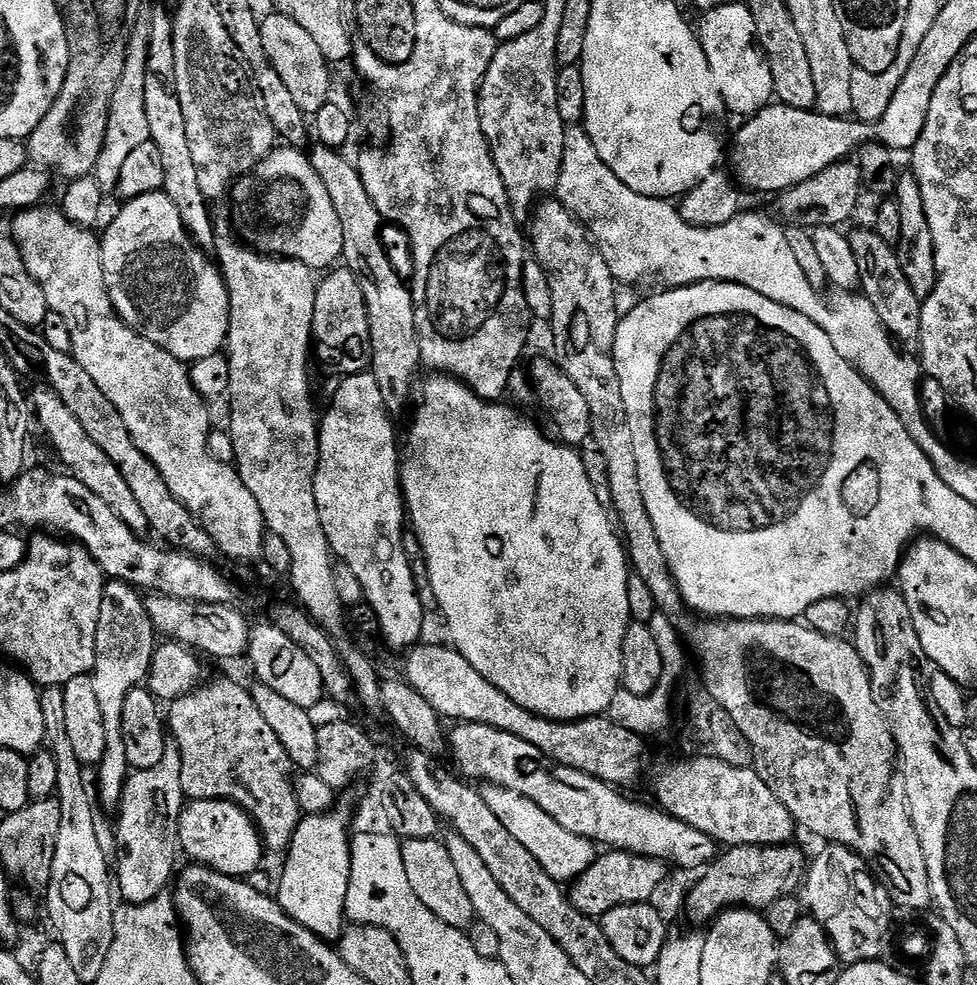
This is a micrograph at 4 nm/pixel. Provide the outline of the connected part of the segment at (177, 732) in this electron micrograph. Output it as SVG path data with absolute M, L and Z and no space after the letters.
M212 680L201 683L200 687L195 688L190 694L182 698L171 701L166 708L166 724L170 729L171 739L176 741L176 748L182 758L182 790L188 800L229 800L231 804L237 804L243 808L253 820L256 821L256 828L260 831L260 839L263 840L265 849L269 853L287 853L289 846L292 845L294 830L300 825L302 813L298 806L298 798L294 794L294 769L290 758L286 754L286 749L282 747L282 742L278 742L272 727L266 723L266 718L262 718L262 713L258 711L258 706L254 706L254 698L247 687L243 688L240 684L235 684L232 680Z

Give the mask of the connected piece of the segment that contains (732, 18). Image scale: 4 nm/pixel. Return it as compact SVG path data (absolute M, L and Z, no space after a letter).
M730 2L726 6L711 8L699 19L700 45L706 50L706 62L710 62L710 74L714 74L725 109L739 118L755 116L773 103L774 78L770 78L770 66L756 42L754 14L750 14L747 3Z

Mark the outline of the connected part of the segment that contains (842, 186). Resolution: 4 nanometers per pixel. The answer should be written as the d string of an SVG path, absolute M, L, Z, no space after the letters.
M854 162L831 164L822 174L806 178L798 186L779 193L780 212L784 215L783 223L797 228L840 228L856 212L862 197L860 171Z

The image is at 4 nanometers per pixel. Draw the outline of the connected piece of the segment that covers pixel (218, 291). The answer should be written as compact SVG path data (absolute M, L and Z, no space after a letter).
M164 191L142 194L141 197L127 201L123 207L125 208L109 222L108 229L102 232L100 242L102 274L104 275L106 290L110 294L110 302L114 306L114 310L137 334L150 342L154 342L158 346L162 346L162 350L174 354L174 358L185 362L195 362L202 358L210 358L211 356L217 355L217 353L225 347L228 338L228 323L230 322L230 298L228 297L228 288L224 285L224 278L219 267L217 267L209 257L208 261L207 258L204 257L207 256L205 249L199 248L188 236L186 226L182 226L182 218L178 218L178 210L175 209L174 202L170 202L170 198Z

